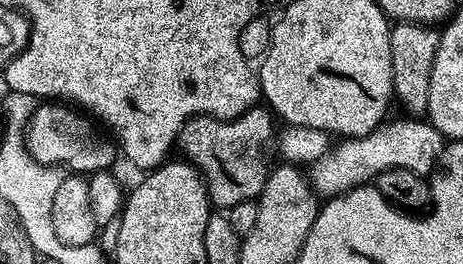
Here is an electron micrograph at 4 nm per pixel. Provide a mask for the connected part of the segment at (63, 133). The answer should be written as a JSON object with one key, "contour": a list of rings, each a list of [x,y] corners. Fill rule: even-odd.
{"contour":[[[42,104],[35,109],[25,132],[30,153],[37,162],[60,166],[67,171],[81,172],[86,176],[93,175],[95,172],[109,171],[106,169],[114,162],[115,143],[105,133],[102,135],[97,130],[99,127],[85,113],[69,108],[74,109],[66,104]]]}

